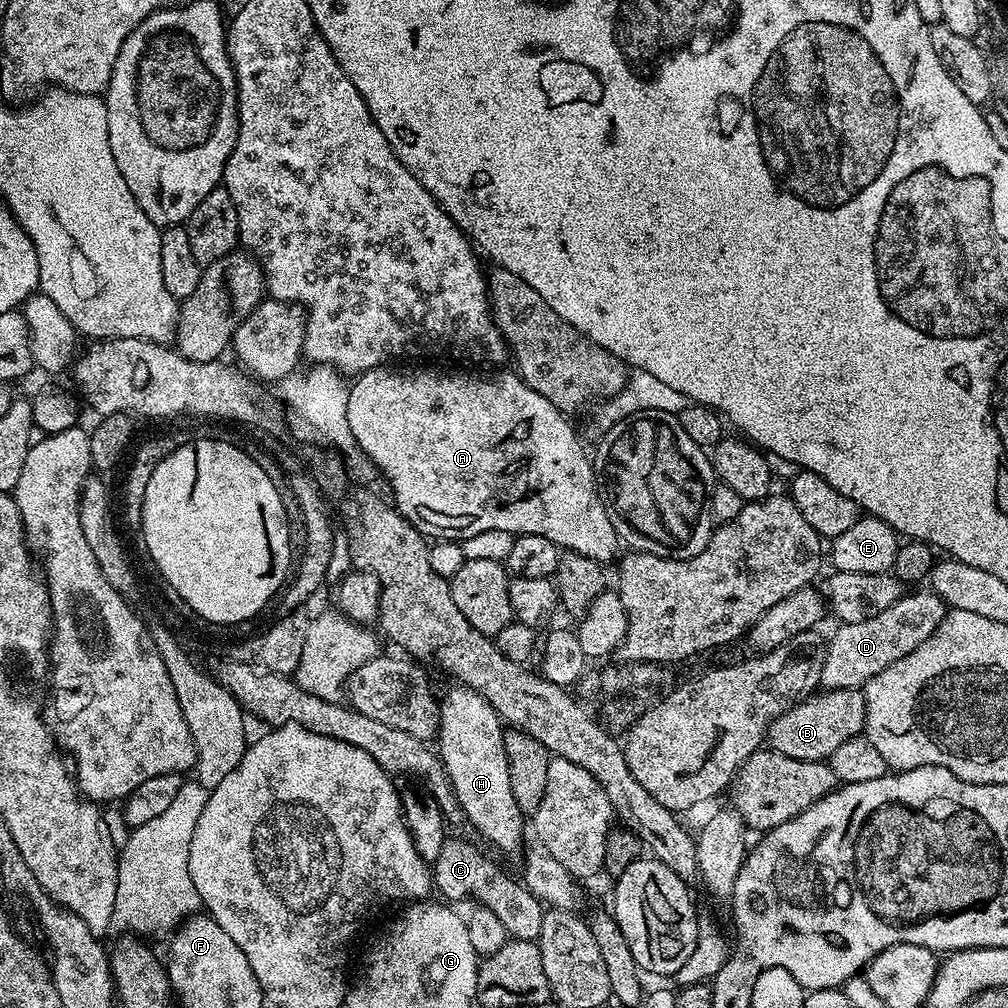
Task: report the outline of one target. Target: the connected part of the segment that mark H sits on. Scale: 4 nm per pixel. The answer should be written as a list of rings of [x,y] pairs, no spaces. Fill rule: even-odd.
[[[463,686],[442,696],[442,731],[439,755],[460,804],[463,819],[468,819],[490,843],[512,852],[524,840],[525,817],[517,811],[513,791],[508,788],[506,750],[501,747],[502,721],[479,694]]]

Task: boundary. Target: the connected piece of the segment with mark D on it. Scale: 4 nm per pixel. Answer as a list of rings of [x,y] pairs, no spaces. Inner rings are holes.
[[[931,590],[925,592],[909,591],[894,606],[882,610],[882,614],[874,614],[874,618],[866,618],[866,622],[840,624],[837,632],[829,639],[824,653],[824,665],[820,675],[820,688],[863,689],[870,678],[874,678],[882,670],[886,670],[898,658],[909,656],[918,646],[940,628],[946,618],[946,605]]]

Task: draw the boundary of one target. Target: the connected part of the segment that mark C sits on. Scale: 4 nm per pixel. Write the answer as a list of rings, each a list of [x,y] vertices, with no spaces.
[[[445,839],[442,850],[438,850],[438,858],[434,861],[434,888],[448,902],[471,898],[475,903],[490,906],[490,910],[498,914],[498,922],[506,926],[511,939],[540,939],[545,905],[519,879],[511,880],[490,857],[483,856],[468,840]]]

